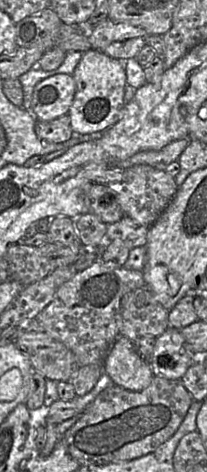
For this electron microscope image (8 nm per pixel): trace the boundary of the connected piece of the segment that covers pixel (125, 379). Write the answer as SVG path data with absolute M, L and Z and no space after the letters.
M120 336L102 365L114 384L130 391L142 391L154 377L150 363L142 358L133 345L133 341Z

